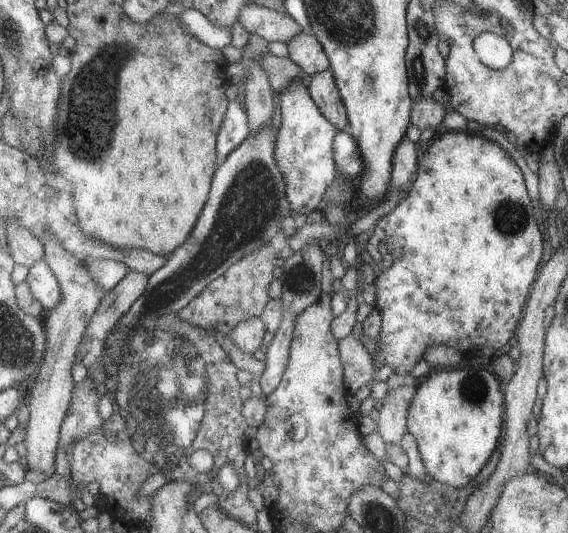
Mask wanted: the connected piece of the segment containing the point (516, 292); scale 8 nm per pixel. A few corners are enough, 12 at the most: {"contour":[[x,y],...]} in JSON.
{"contour":[[483,135],[427,142],[365,255],[375,364],[506,349],[547,256]]}

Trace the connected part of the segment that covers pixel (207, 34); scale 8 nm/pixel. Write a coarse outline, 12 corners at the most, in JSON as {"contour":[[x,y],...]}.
{"contour":[[201,12],[177,15],[187,34],[222,51],[233,44],[232,28],[211,23]]}

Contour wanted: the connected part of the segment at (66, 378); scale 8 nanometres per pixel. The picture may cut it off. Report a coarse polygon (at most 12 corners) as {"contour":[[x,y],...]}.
{"contour":[[49,230],[59,300],[30,388],[26,468],[51,476],[71,366],[104,290]]}

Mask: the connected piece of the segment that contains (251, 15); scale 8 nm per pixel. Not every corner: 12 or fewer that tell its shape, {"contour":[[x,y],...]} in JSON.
{"contour":[[243,5],[239,26],[287,44],[303,30],[286,11]]}

